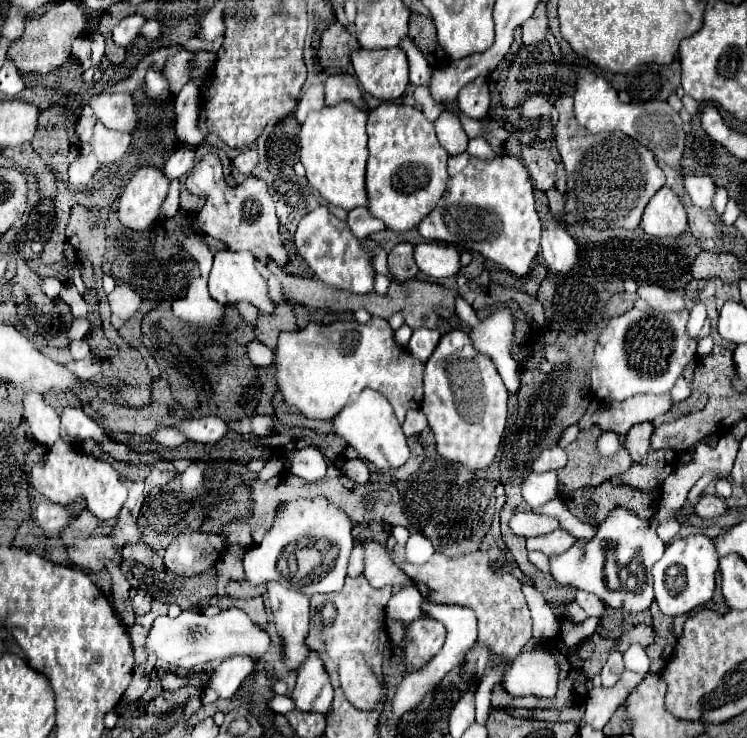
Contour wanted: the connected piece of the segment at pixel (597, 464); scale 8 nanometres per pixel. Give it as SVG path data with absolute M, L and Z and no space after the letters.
M600 428L582 430L582 432L578 434L578 438L566 448L568 464L558 470L558 494L560 494L560 496L566 496L568 492L578 490L578 488L598 486L598 484L610 480L612 476L626 472L626 470L632 466L632 460L630 460L630 456L628 456L626 448L620 448L620 452L618 452L616 456L612 456L612 458L602 458L602 456L596 452L596 438L598 438L598 434L600 434Z

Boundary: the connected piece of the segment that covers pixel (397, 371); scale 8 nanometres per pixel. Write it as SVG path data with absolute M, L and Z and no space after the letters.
M372 318L368 324L356 320L334 324L308 322L306 328L280 332L272 368L276 370L276 384L284 402L298 408L306 418L330 420L340 412L350 394L364 388L380 390L390 400L400 422L410 406L420 406L422 402L424 364L396 344L388 320L380 318Z

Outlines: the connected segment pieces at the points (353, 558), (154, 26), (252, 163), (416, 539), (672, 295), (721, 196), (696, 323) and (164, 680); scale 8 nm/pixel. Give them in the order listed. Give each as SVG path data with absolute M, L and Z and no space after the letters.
M354 548L352 554L350 554L350 560L348 560L348 576L358 576L362 572L362 566L364 564L364 558L362 558L362 548Z
M146 20L140 34L148 40L156 40L156 38L160 38L160 24L156 20Z
M252 148L252 150L246 150L246 152L238 154L232 162L236 164L236 168L238 168L242 174L250 176L252 170L258 166L258 150L254 150L254 148Z
M414 532L406 542L406 560L412 564L424 564L432 554L434 546L428 538L424 538L420 532Z
M656 284L640 286L638 296L642 300L646 300L654 310L660 310L660 312L680 312L680 310L684 310L684 298L678 292L660 288Z
M718 186L714 194L716 194L716 196L714 196L714 200L712 200L712 208L714 208L714 212L722 214L722 212L724 212L724 206L726 206L726 202L728 202L728 196L726 196L726 190L724 190L722 186Z
M696 304L690 312L689 320L687 323L687 332L691 337L698 339L699 333L707 319L706 308L704 304Z
M164 672L164 675L160 678L162 687L165 691L175 691L181 686L188 684L187 677L181 677L174 672Z

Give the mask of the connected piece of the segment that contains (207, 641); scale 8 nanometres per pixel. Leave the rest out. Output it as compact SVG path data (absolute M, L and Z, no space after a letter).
M240 608L224 610L212 618L204 616L202 612L184 610L180 612L178 618L158 616L146 634L144 648L146 652L154 654L156 660L160 662L178 668L192 668L202 662L212 662L212 660L222 662L230 656L244 656L254 660L272 648L272 640L266 634L266 630L262 630L256 622L252 622L248 614Z

